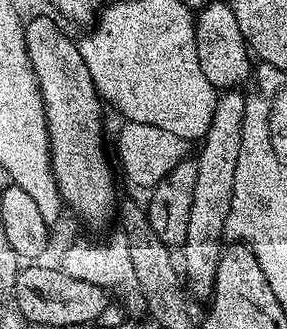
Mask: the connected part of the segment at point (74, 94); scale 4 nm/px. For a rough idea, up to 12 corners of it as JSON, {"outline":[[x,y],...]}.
{"outline":[[50,18],[24,26],[63,203],[116,214],[104,103]]}

